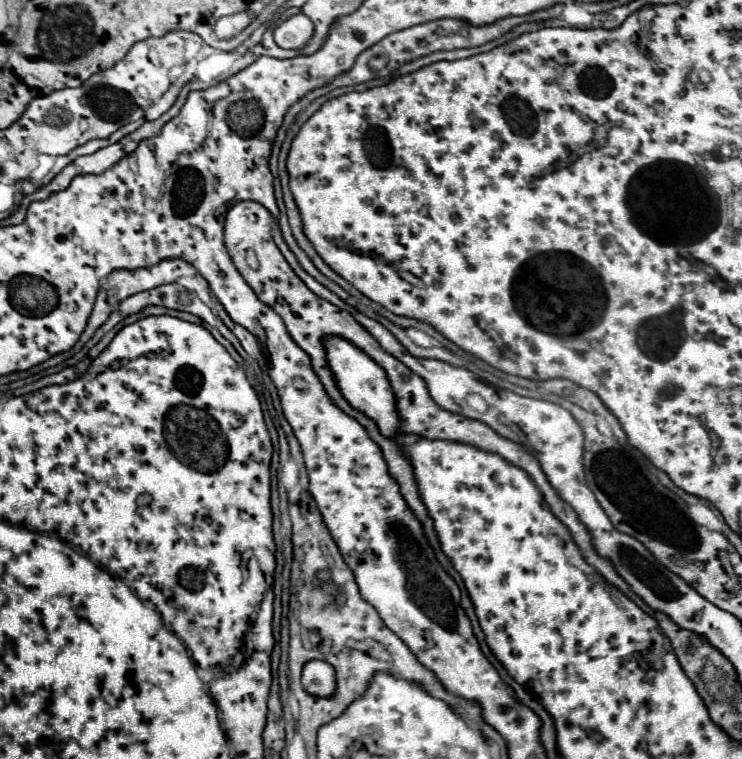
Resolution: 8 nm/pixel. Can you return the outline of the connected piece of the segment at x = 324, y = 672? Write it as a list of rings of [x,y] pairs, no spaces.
[[[310,660],[302,670],[302,686],[312,696],[330,698],[334,686],[329,686],[329,679],[333,677],[335,677],[335,670],[328,662]]]

